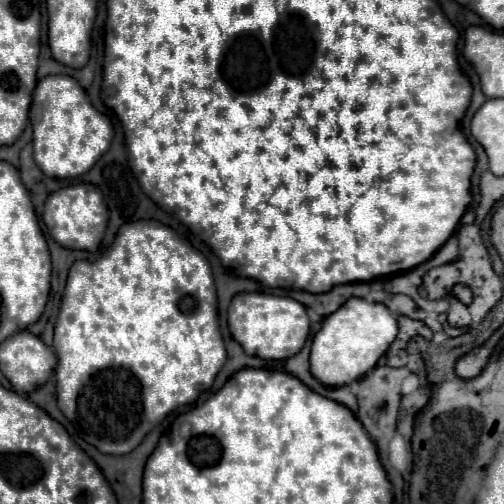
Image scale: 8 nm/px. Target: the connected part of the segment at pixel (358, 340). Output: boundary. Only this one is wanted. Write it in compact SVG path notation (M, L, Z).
M350 298L324 320L320 332L314 336L310 354L312 376L332 388L346 386L362 378L378 364L378 360L384 356L396 334L398 320L384 304L366 302L362 298Z

